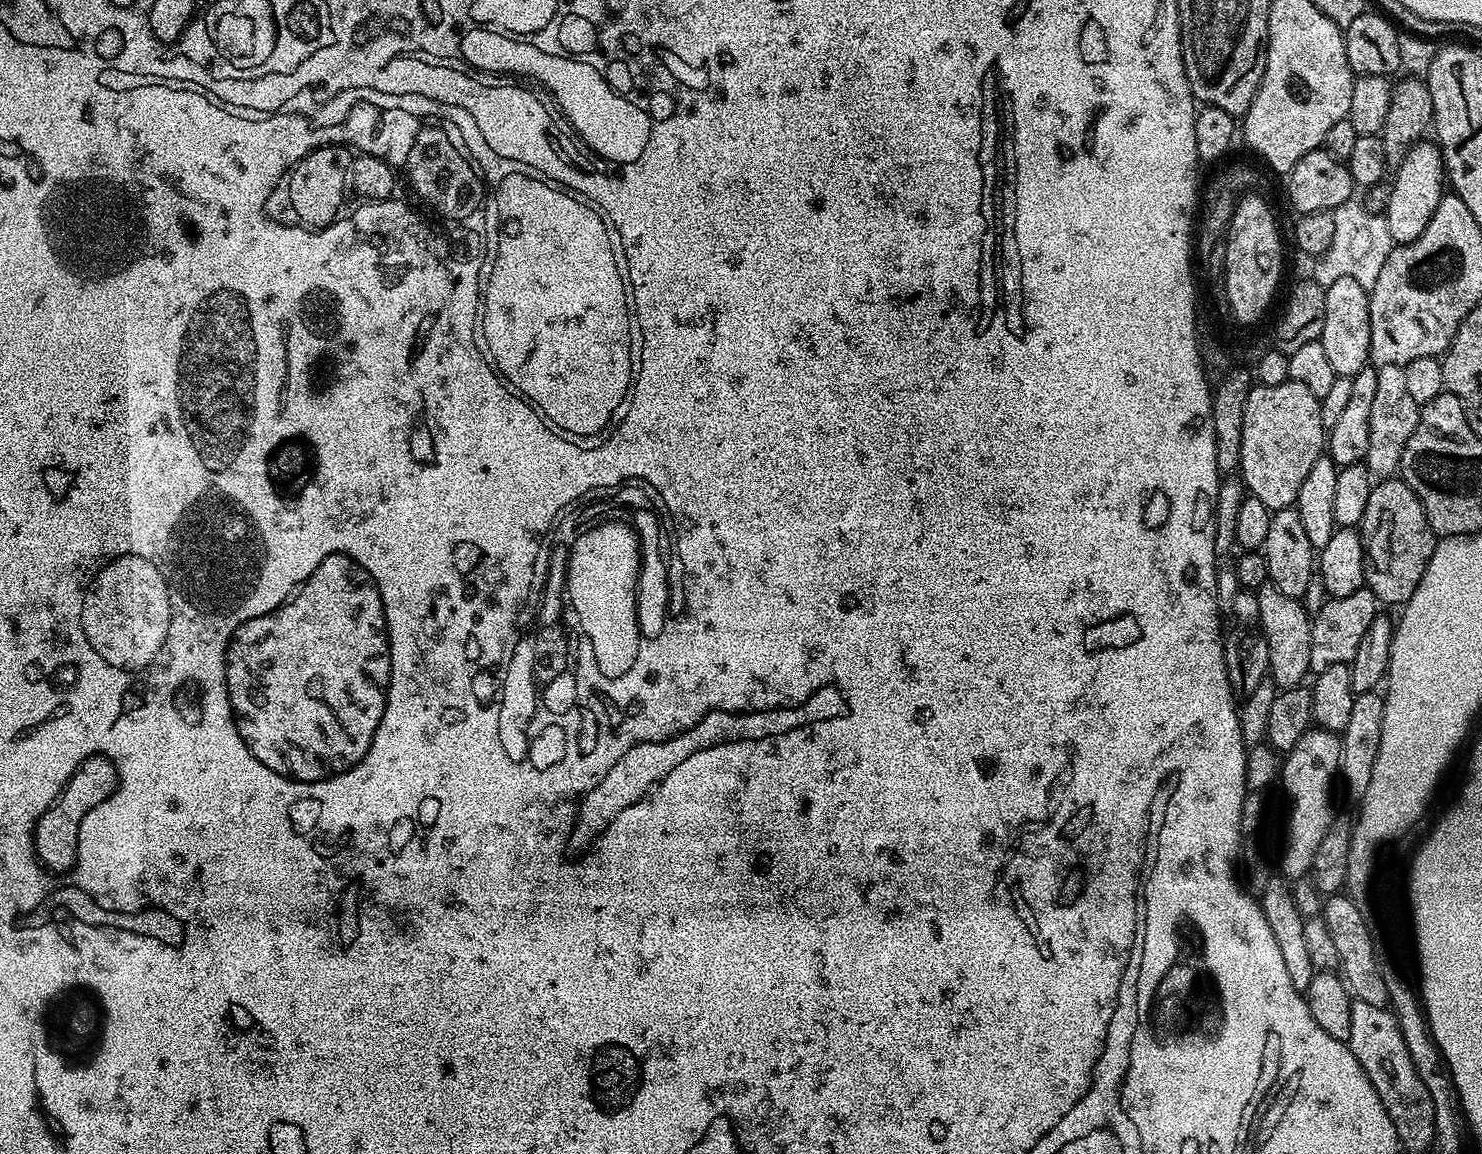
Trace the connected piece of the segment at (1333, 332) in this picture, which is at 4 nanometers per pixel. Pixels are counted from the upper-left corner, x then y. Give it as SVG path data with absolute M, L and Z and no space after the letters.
M1342 277L1325 287L1326 322L1322 322L1319 342L1337 376L1354 377L1358 374L1358 370L1369 367L1372 351L1370 350L1368 294L1369 289L1360 286L1352 277Z

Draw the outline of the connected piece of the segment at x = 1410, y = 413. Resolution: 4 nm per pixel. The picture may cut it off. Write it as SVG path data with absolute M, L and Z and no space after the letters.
M1382 364L1376 368L1378 374L1377 393L1374 394L1373 409L1370 410L1370 444L1364 459L1380 478L1388 478L1399 471L1402 450L1411 434L1417 429L1421 407L1408 393L1406 370L1402 364Z

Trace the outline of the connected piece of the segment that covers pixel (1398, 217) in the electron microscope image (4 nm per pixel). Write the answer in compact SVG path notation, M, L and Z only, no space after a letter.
M1417 142L1406 154L1406 158L1395 169L1396 185L1391 185L1388 194L1386 217L1390 228L1390 236L1396 246L1414 242L1422 230L1430 222L1438 202L1446 194L1446 173L1444 171L1444 158L1439 147L1432 142Z

